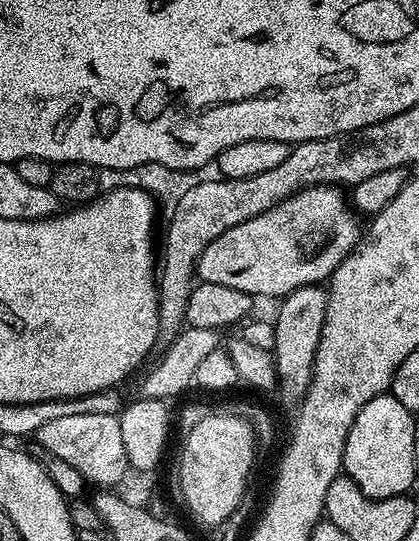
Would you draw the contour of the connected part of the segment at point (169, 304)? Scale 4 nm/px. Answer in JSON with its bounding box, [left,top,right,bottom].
[157,137,392,347]

